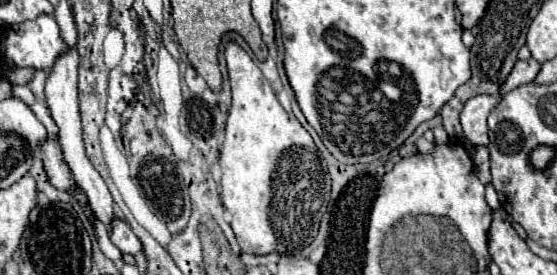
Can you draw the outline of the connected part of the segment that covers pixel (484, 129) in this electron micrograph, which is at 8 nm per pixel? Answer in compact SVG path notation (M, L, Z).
M478 94L472 96L466 104L464 110L460 114L460 122L464 128L466 138L474 144L474 146L488 146L488 114L496 108L496 102L500 102L500 98L490 96L490 94Z

